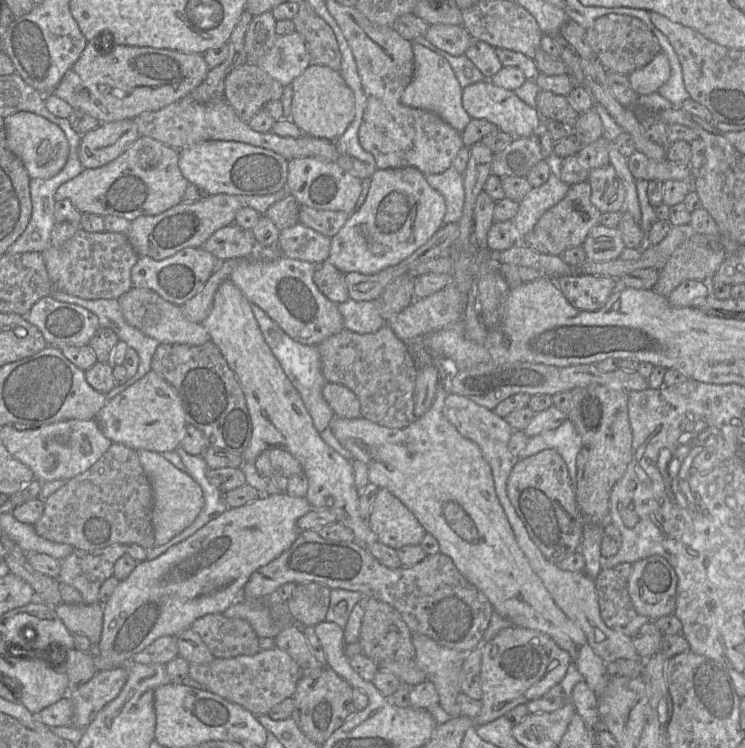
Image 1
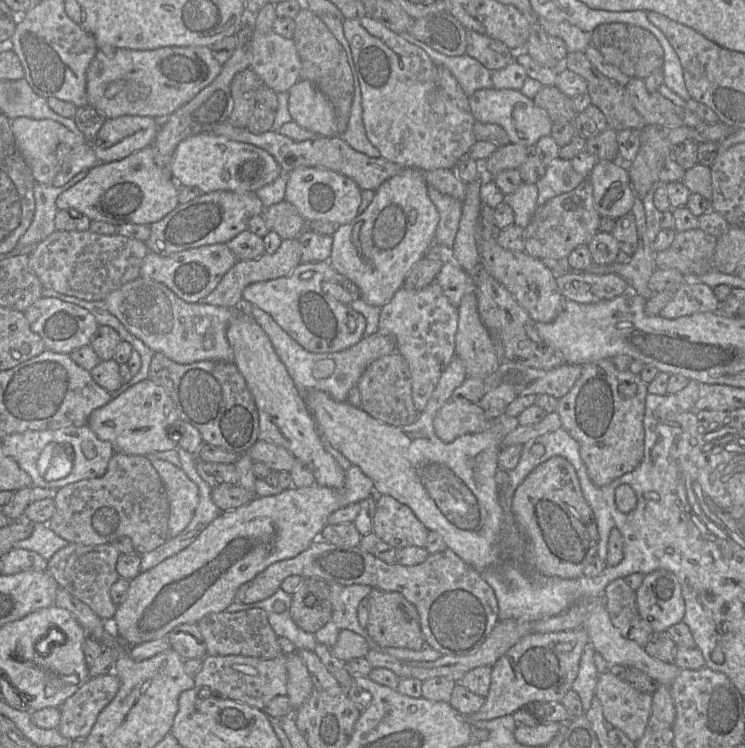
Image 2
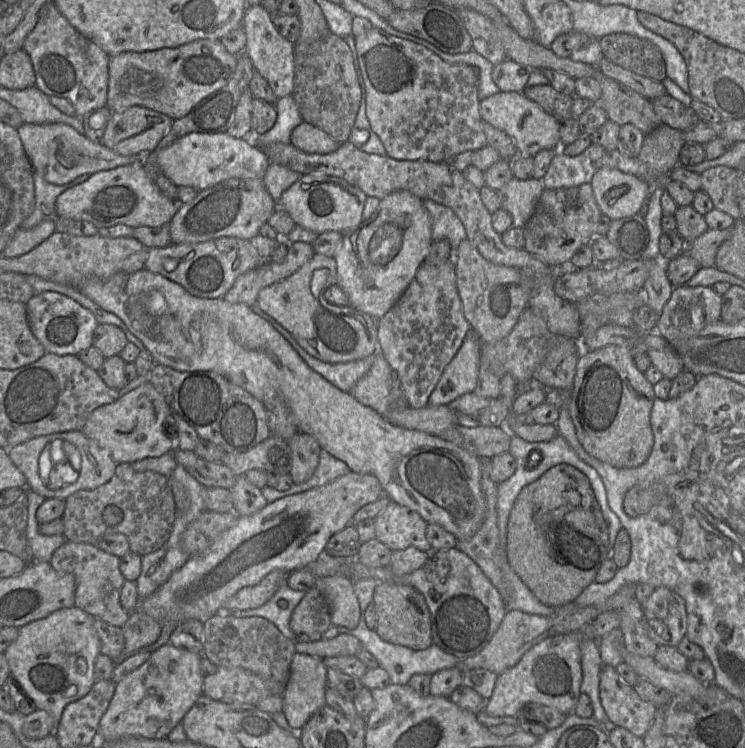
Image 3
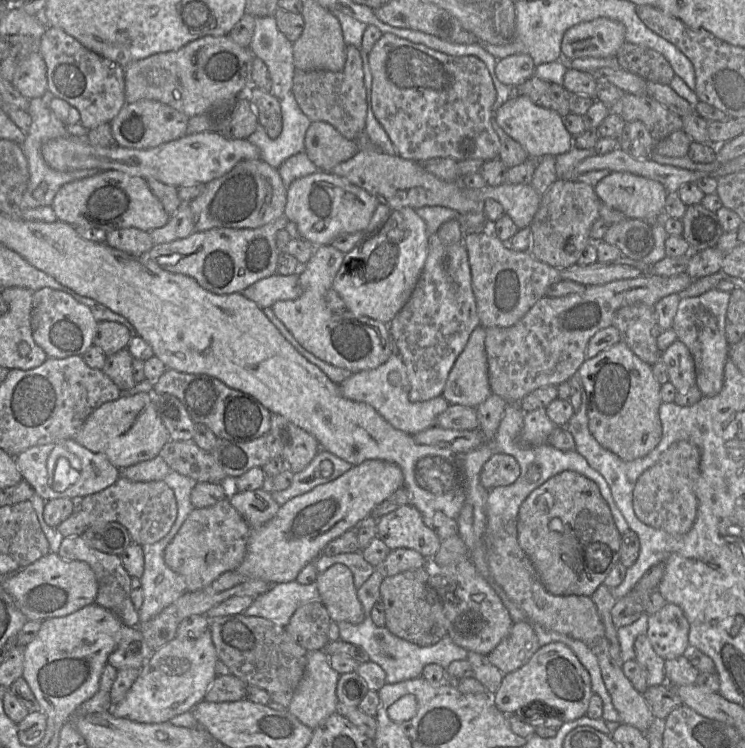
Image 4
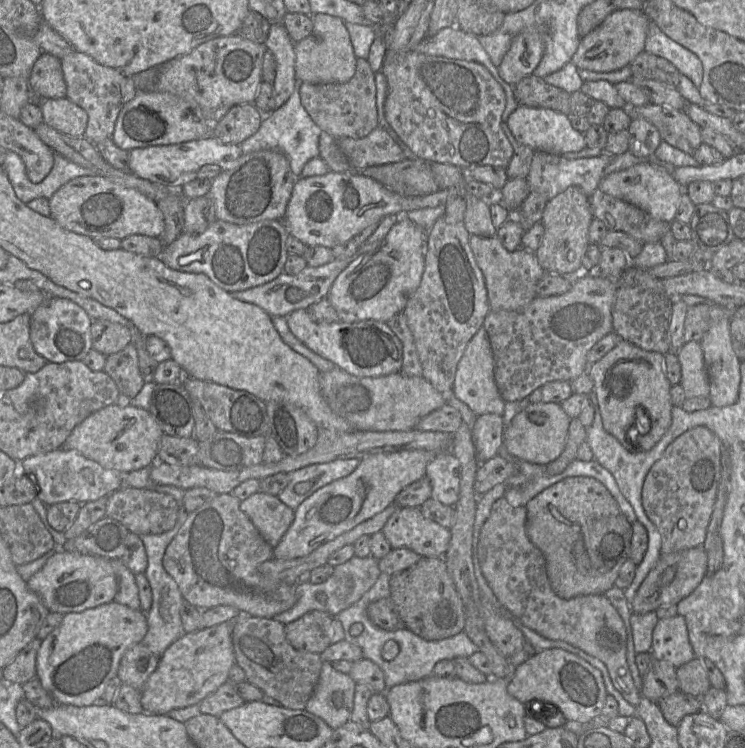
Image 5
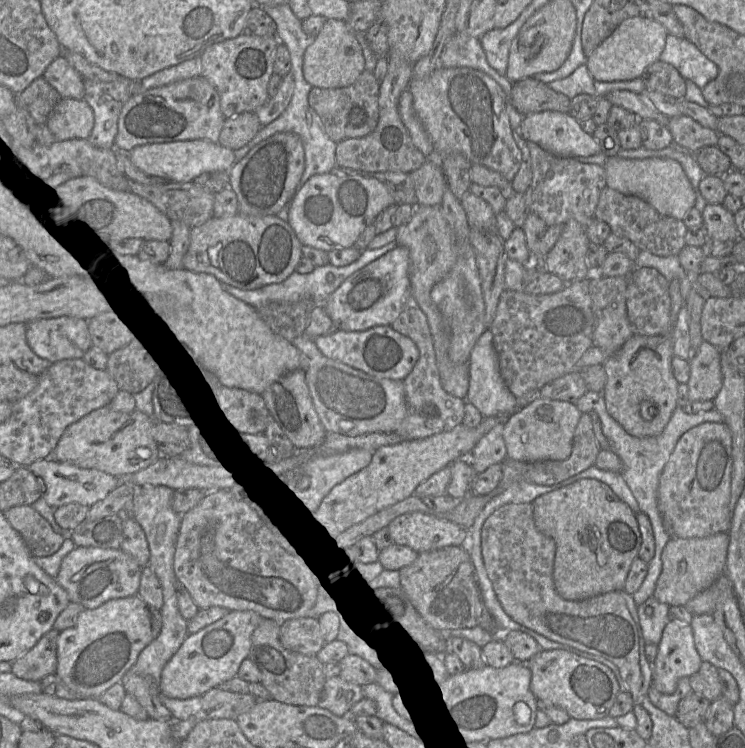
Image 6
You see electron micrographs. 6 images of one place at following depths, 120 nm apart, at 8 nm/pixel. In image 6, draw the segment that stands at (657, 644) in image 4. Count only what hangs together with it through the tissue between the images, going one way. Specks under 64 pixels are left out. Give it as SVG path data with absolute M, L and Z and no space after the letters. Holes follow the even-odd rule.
M669 621L663 630L653 664L655 688L661 693L672 694L678 680L695 674L701 663L690 624Z

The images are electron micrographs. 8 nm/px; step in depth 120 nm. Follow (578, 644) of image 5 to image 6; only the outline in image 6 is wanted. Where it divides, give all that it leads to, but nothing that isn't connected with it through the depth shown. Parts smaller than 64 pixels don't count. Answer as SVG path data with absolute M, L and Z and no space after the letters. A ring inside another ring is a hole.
M531 503L505 504L490 515L481 529L481 552L496 597L509 617L549 640L611 661L619 669L622 690L632 695L635 705L641 705L645 697L642 696L644 679L640 664L639 634L628 610L624 590L580 601L561 598L555 590L553 581L556 544L535 526Z

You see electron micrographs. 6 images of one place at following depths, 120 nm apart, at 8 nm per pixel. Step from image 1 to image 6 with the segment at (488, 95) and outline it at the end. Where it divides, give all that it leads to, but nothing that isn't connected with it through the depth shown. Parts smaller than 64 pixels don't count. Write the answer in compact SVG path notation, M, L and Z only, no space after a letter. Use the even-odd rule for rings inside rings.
M543 111L527 114L520 135L556 156L592 156L601 152L592 135L584 132L569 113Z

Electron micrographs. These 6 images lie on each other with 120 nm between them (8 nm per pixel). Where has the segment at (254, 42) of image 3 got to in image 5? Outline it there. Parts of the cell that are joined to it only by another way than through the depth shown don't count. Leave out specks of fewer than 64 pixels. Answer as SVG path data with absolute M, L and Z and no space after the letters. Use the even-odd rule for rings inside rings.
M272 23L268 37L263 43L276 62L273 82L273 110L281 107L295 89L295 49L282 23Z

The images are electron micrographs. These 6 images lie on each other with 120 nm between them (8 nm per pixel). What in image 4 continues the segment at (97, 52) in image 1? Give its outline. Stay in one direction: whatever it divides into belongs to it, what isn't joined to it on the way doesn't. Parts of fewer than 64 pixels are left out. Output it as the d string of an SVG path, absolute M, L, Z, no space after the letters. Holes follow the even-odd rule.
M228 35L205 36L177 51L161 52L134 61L124 68L126 103L149 99L166 104L188 117L217 102L241 97L251 86L253 55Z

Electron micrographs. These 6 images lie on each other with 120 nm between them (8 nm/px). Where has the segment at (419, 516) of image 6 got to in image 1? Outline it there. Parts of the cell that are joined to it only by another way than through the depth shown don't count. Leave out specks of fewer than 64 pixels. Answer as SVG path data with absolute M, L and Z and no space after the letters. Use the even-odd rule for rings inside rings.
M380 488L378 491L368 518L368 523L375 534L376 540L395 550L405 545L420 545L427 533L415 515L385 488Z

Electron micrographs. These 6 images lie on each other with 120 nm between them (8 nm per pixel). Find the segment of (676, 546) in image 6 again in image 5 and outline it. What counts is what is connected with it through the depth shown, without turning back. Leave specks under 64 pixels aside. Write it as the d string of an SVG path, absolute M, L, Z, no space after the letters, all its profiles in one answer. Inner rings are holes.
M703 547L661 555L630 601L633 613L645 614L663 605L677 605L689 596L705 578L708 571L707 564L707 553Z

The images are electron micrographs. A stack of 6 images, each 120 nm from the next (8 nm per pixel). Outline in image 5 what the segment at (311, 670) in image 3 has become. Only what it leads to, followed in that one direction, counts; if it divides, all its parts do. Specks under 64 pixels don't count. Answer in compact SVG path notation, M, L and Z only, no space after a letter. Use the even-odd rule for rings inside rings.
M324 661L318 684L305 710L324 720L333 730L350 720L356 682Z

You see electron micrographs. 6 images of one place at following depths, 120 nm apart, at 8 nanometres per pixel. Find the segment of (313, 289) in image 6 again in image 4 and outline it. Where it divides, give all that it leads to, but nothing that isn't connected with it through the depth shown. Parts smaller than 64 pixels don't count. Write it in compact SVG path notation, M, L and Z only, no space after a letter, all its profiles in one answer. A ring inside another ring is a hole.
M299 270L288 276L276 273L255 282L241 293L255 302L262 310L271 308L277 301L295 300L302 293Z

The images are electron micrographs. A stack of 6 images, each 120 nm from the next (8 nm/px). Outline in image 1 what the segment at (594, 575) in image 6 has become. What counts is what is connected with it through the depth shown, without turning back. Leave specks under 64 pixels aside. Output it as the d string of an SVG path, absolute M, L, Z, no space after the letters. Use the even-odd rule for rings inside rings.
M547 449L527 458L518 458L507 481L507 493L530 538L547 560L559 566L565 558L579 550L585 517L577 504L567 465L556 450Z

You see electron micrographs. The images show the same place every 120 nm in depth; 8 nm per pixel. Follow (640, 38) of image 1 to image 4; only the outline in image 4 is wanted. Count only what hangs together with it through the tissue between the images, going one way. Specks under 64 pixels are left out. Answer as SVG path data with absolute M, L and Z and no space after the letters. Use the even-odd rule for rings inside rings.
M625 42L615 57L620 69L647 81L670 84L675 75L671 65L661 53L642 45Z

